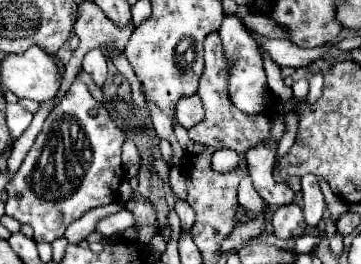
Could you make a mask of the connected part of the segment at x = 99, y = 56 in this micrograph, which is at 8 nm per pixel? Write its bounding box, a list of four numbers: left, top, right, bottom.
[82,49,106,87]

